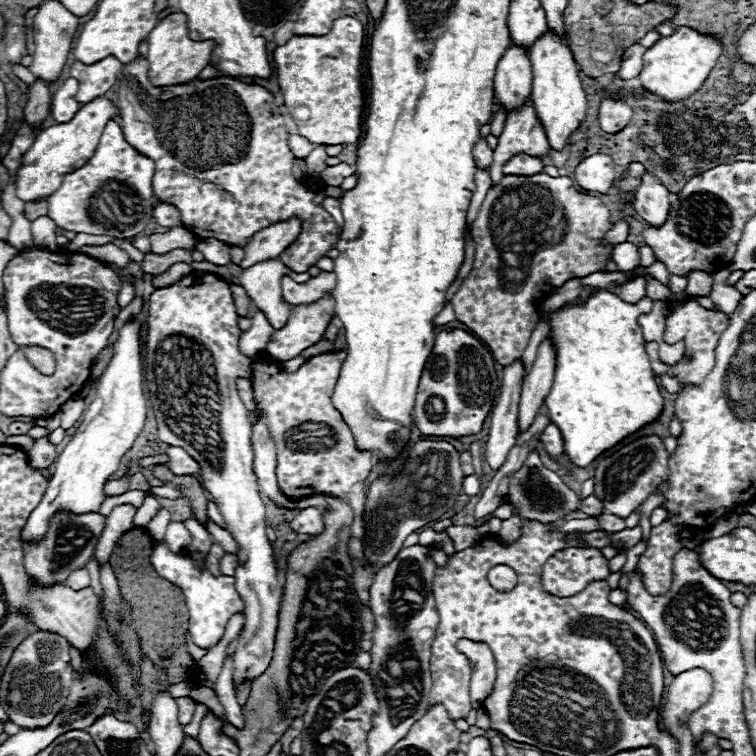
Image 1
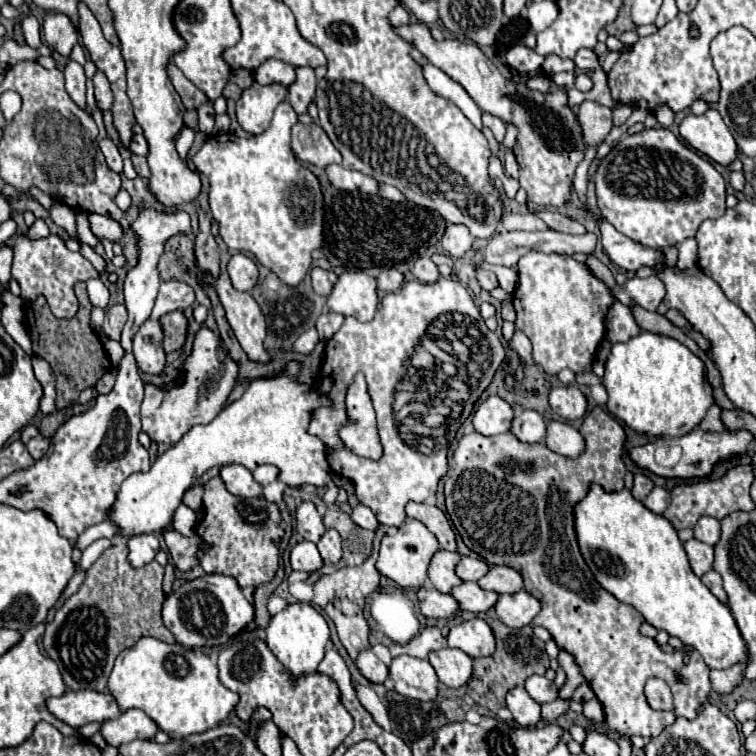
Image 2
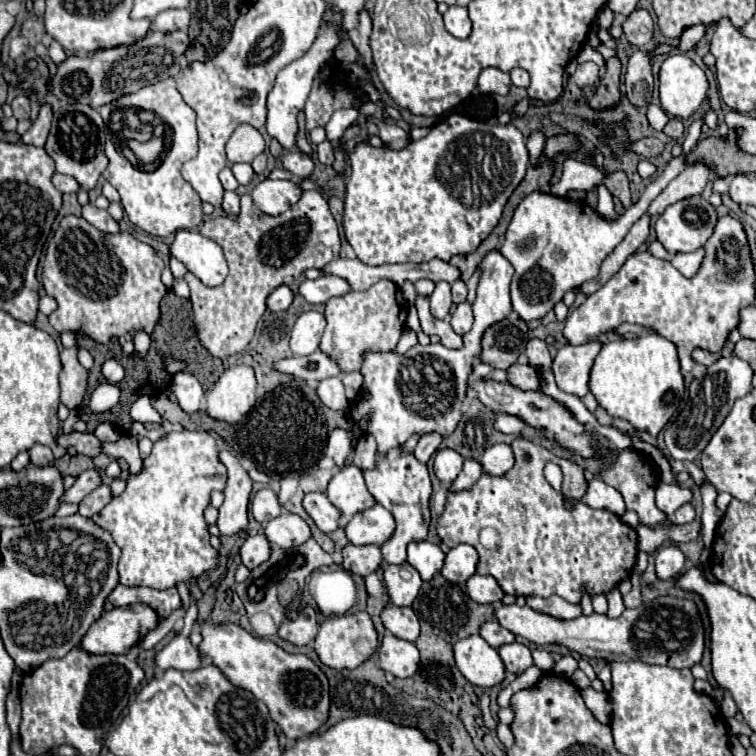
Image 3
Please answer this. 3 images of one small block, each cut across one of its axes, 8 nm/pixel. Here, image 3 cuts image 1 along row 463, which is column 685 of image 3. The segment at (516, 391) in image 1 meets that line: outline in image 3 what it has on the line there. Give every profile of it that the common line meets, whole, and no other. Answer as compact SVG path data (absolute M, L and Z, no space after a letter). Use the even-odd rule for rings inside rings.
M658 484L656 486L656 506L666 512L668 518L672 518L672 514L684 506L692 502L692 492L684 486L678 486L678 484Z

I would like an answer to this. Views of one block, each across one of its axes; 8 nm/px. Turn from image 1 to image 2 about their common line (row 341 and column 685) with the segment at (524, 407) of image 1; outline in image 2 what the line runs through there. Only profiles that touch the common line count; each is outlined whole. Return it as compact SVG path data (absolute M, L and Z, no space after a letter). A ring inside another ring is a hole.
M692 538L684 544L684 550L686 550L690 566L698 578L702 578L708 570L712 570L712 562L714 562L714 548L712 546Z

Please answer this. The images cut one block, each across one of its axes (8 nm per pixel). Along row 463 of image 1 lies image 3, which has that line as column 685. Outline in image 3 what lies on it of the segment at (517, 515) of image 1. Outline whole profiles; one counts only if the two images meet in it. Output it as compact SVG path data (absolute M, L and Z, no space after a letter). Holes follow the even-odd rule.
M698 520L690 522L688 526L672 526L670 522L666 522L664 526L636 526L636 532L638 532L638 538L640 538L640 550L644 552L654 552L658 550L660 546L668 544L668 542L690 542L690 540L696 540L698 534L702 530L702 524Z

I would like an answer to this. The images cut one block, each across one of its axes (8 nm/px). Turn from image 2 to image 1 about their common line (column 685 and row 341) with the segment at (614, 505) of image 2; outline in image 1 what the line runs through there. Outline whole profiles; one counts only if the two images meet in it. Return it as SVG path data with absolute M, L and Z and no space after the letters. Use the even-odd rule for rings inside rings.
M598 290L594 294L590 294L590 298L586 302L580 302L574 300L574 302L568 302L566 306L562 306L558 312L550 312L548 320L550 320L550 340L554 340L554 350L556 350L556 370L554 370L554 384L552 384L552 390L548 392L546 400L544 400L544 406L548 408L548 414L550 414L550 420L560 428L562 432L562 438L564 438L564 452L568 456L568 460L574 464L574 466L580 466L580 468L586 468L596 456L600 456L604 450L612 448L614 444L618 444L622 438L626 438L628 434L640 430L644 424L656 420L662 412L662 394L660 394L660 388L654 380L654 372L650 368L650 360L648 360L648 354L646 354L646 348L644 348L644 338L642 338L642 332L640 332L640 326L638 326L638 316L642 314L648 314L652 310L652 300L650 298L642 298L638 304L628 304L624 300L620 300L616 294L608 292L608 290Z

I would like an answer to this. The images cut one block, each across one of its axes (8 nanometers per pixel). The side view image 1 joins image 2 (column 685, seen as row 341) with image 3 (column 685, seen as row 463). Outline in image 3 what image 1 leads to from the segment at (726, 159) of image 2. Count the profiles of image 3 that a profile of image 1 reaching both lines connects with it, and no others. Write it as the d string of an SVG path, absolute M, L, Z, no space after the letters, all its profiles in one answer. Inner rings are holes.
M670 54L660 68L660 104L676 118L690 118L708 94L708 80L686 54Z

